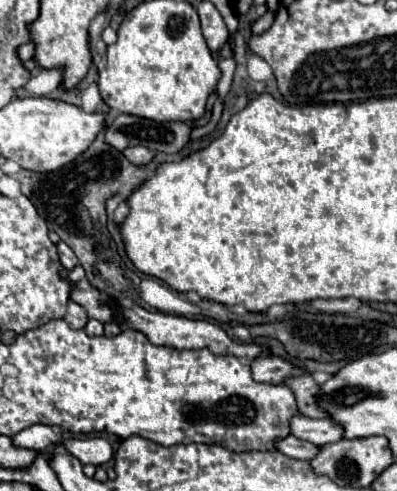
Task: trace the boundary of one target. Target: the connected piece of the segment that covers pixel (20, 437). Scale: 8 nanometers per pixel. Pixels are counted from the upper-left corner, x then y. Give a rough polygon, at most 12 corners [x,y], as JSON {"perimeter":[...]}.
{"perimeter":[[31,425],[11,441],[15,447],[47,451],[59,429]]}

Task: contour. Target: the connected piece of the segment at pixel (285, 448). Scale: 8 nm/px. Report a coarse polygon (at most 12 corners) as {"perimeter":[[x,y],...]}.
{"perimeter":[[293,435],[277,441],[277,449],[293,459],[313,459],[319,445]]}

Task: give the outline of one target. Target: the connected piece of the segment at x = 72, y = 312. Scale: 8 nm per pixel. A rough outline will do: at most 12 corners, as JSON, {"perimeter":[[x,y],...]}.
{"perimeter":[[67,303],[67,321],[73,329],[83,329],[89,321],[81,305]]}

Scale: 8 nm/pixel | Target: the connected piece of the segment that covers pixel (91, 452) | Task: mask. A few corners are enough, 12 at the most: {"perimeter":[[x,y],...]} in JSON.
{"perimeter":[[107,439],[65,441],[83,465],[105,465],[113,457]]}

